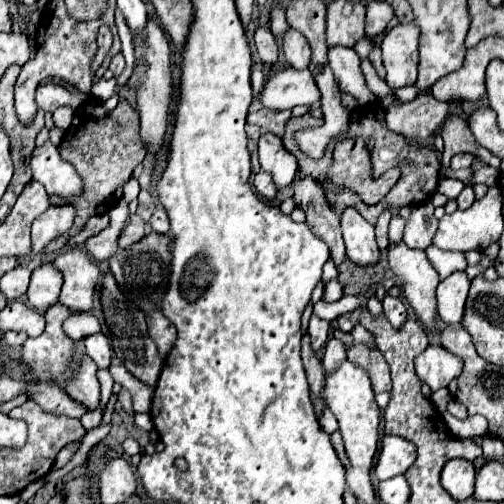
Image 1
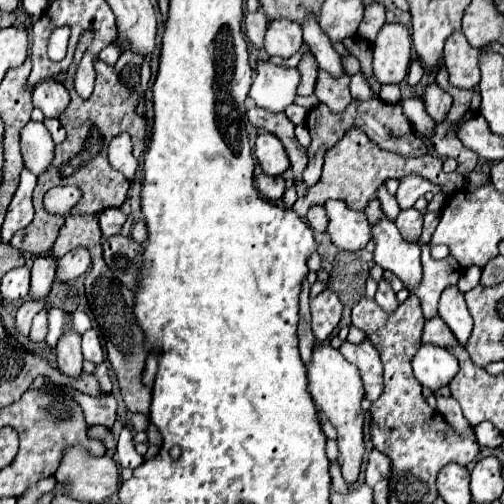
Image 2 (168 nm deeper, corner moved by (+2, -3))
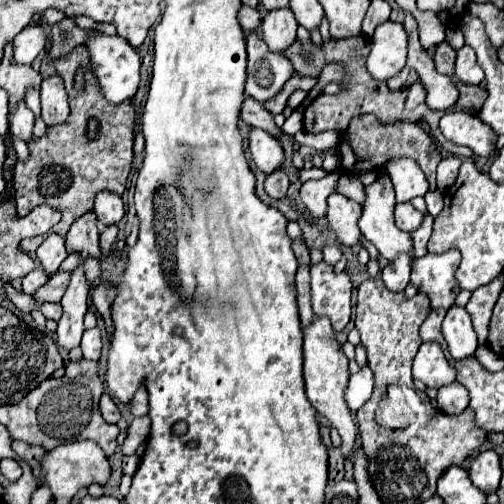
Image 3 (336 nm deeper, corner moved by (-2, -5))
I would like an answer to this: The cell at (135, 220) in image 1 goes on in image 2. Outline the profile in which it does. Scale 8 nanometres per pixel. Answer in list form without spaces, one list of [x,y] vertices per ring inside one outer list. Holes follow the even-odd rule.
[[[108,207],[104,211],[100,211],[98,215],[98,221],[100,221],[100,231],[104,237],[110,237],[110,235],[116,235],[120,233],[124,221],[126,221],[126,215],[118,209],[118,207]]]

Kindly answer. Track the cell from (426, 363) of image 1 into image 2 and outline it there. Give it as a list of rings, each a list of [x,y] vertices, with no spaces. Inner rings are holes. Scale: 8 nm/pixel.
[[[424,343],[412,359],[412,369],[414,377],[420,381],[422,387],[436,391],[448,385],[458,373],[458,361],[446,349]]]

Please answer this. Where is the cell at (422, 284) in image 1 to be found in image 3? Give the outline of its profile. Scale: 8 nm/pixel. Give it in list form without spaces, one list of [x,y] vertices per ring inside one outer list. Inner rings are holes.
[[[386,175],[378,177],[374,185],[366,187],[366,201],[362,207],[362,217],[360,217],[360,229],[362,235],[378,249],[380,257],[384,257],[388,263],[392,263],[398,255],[406,253],[410,259],[414,257],[414,247],[412,247],[412,237],[406,231],[400,231],[394,221],[394,207],[396,207],[396,197],[394,197],[394,187]]]

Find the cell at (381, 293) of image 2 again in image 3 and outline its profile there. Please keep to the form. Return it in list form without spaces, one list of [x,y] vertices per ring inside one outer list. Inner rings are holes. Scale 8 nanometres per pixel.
[[[400,255],[400,259],[396,259],[396,263],[388,263],[380,275],[382,275],[382,281],[384,281],[384,287],[388,291],[404,291],[406,285],[408,285],[408,275],[410,275],[410,263],[406,259],[406,255]]]

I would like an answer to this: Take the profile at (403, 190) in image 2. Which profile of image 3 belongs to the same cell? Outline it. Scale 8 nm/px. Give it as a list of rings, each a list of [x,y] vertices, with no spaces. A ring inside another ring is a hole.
[[[398,159],[388,163],[384,171],[390,175],[392,185],[396,189],[396,201],[408,203],[410,199],[418,195],[426,195],[428,181],[424,171],[420,171],[418,163],[412,163],[412,159]]]

